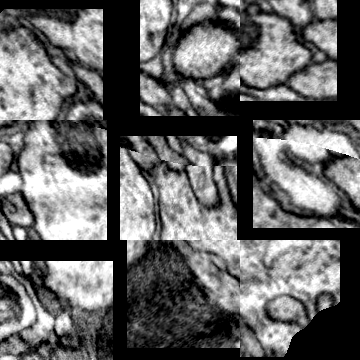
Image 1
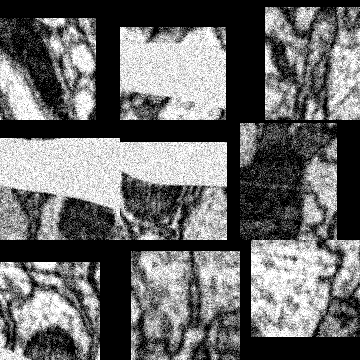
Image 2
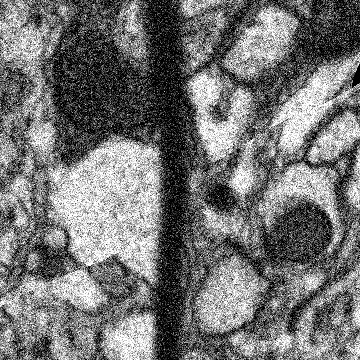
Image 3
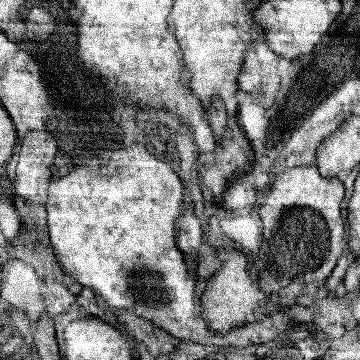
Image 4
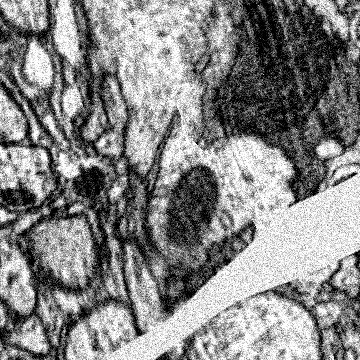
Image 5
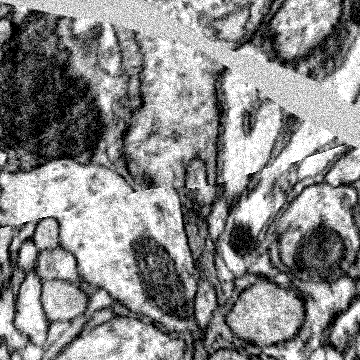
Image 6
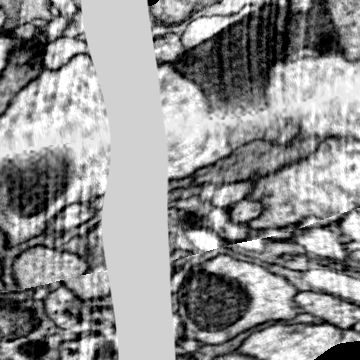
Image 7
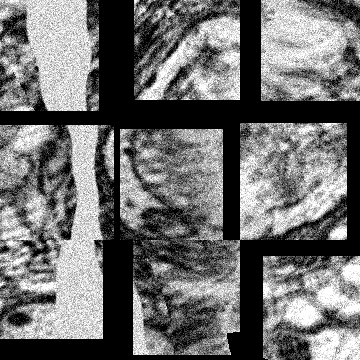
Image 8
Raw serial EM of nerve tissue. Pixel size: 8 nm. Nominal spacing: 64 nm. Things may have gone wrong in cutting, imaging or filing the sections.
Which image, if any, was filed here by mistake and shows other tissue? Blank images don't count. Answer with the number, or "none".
8

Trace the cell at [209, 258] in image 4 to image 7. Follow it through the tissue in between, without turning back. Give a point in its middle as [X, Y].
[77, 245]

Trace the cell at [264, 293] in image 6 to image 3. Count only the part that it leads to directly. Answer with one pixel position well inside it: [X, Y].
[228, 298]

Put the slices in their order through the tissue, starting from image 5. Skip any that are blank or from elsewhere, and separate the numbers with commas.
5, 1, 6, 3, 7, 2, 4

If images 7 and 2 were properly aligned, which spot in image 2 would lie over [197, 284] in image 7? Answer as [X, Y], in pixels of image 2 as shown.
[165, 194]

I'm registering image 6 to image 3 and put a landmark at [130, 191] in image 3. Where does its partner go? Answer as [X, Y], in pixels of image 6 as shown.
[82, 198]

